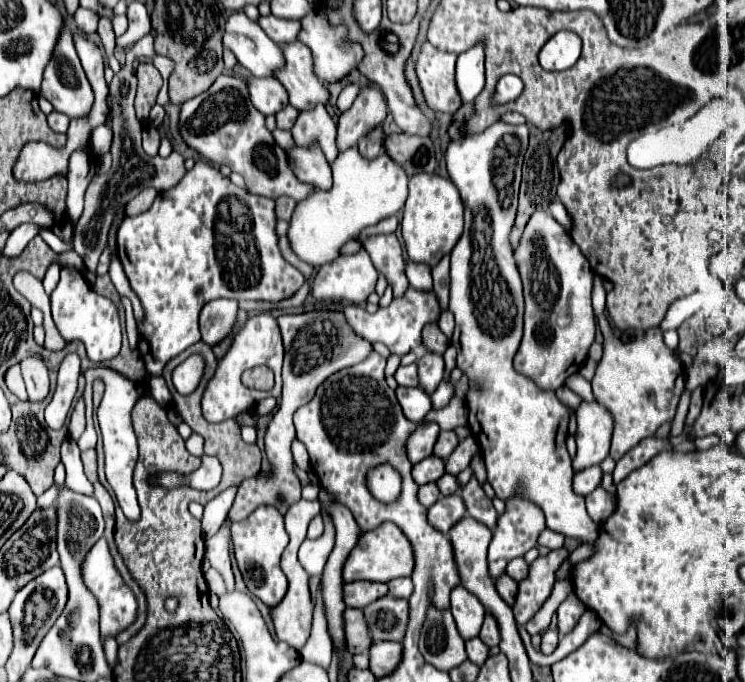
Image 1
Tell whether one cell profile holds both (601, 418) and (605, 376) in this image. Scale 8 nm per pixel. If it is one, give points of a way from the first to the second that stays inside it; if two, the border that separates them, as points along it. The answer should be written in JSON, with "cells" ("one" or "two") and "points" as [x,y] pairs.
{"cells":"two","points":[[594,400],[597,403],[599,403],[600,406],[605,407],[605,409],[607,409],[609,413],[611,413],[614,421],[609,456]]}

